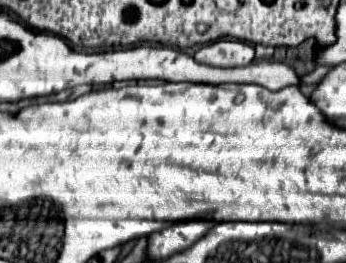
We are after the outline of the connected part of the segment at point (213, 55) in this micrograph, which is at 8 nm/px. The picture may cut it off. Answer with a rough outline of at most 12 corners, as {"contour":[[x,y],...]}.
{"contour":[[242,41],[200,47],[194,59],[214,67],[254,61],[254,47]]}

